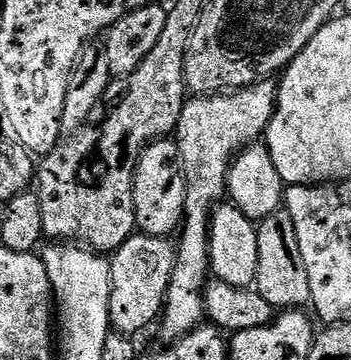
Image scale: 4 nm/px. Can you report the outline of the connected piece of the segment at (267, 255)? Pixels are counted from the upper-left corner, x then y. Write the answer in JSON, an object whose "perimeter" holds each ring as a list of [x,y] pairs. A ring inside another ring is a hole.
{"perimeter":[[[280,207],[275,213],[258,222],[257,271],[253,288],[272,307],[279,311],[291,311],[306,306],[311,300],[309,274],[305,271],[305,259],[301,259],[301,247],[297,247],[297,231],[286,208]]]}

